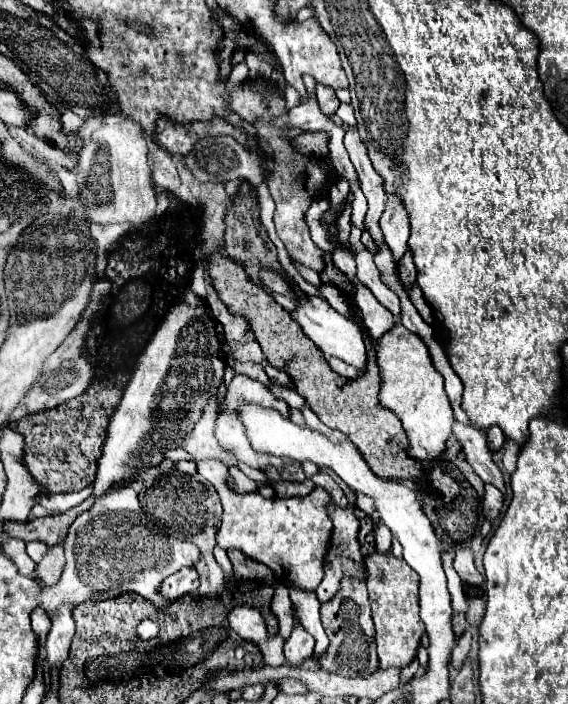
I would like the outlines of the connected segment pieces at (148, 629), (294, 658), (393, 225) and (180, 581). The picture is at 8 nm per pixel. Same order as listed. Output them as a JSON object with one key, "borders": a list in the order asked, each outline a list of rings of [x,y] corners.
{"borders":[[[[143,620],[139,626],[137,626],[137,634],[141,640],[151,640],[155,638],[155,622],[153,620]]],[[[295,624],[295,630],[291,634],[291,638],[285,642],[283,652],[287,658],[289,666],[301,666],[307,658],[313,656],[313,646],[315,646],[315,638],[311,634],[307,634],[301,624]]],[[[387,194],[385,212],[381,214],[379,228],[385,236],[387,246],[393,252],[395,260],[401,260],[401,256],[407,250],[407,240],[409,240],[411,228],[409,228],[409,212],[397,194]]],[[[181,568],[179,572],[171,574],[169,578],[165,578],[165,582],[161,584],[161,594],[165,598],[181,598],[185,594],[191,594],[199,588],[199,576],[195,568]]]]}

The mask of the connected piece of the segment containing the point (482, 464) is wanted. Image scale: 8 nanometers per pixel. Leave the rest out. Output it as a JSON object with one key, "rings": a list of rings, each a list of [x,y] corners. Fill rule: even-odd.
{"rings":[[[461,422],[453,424],[453,436],[461,444],[467,462],[473,466],[473,470],[479,474],[479,478],[485,484],[493,484],[505,494],[505,480],[499,470],[499,466],[493,462],[493,452],[487,446],[487,436],[475,428],[461,426]]]}

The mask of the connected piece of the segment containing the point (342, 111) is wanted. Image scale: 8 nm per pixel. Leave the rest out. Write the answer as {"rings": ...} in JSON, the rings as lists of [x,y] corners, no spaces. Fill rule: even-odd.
{"rings":[[[340,103],[335,115],[340,117],[344,124],[354,126],[357,125],[357,121],[354,115],[354,110],[350,104]]]}

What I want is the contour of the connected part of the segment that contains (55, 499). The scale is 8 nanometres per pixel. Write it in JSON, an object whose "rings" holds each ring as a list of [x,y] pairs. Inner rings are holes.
{"rings":[[[93,486],[81,490],[81,492],[73,492],[73,494],[45,494],[41,498],[41,504],[45,508],[51,508],[51,510],[59,510],[59,512],[65,512],[69,508],[75,508],[79,506],[87,496],[89,496],[89,490],[93,490]]]}

